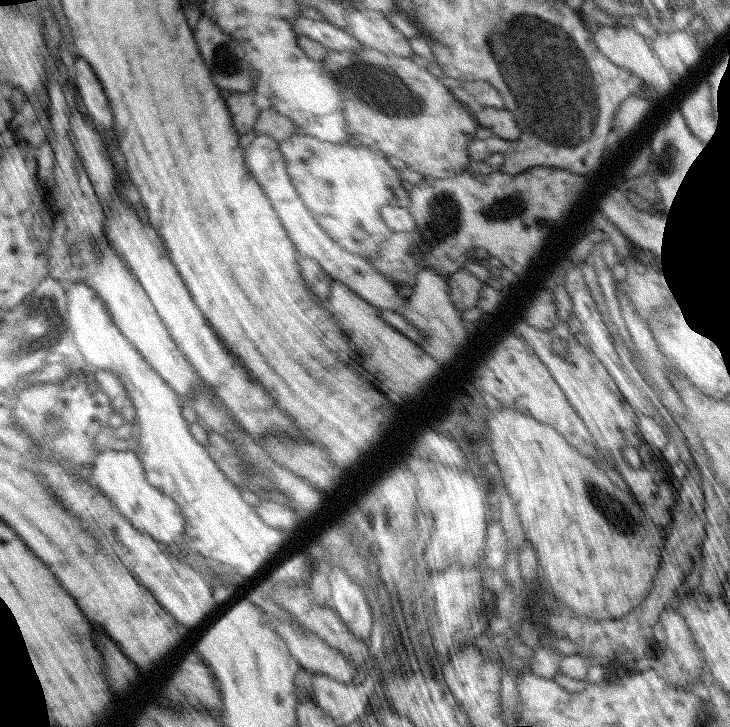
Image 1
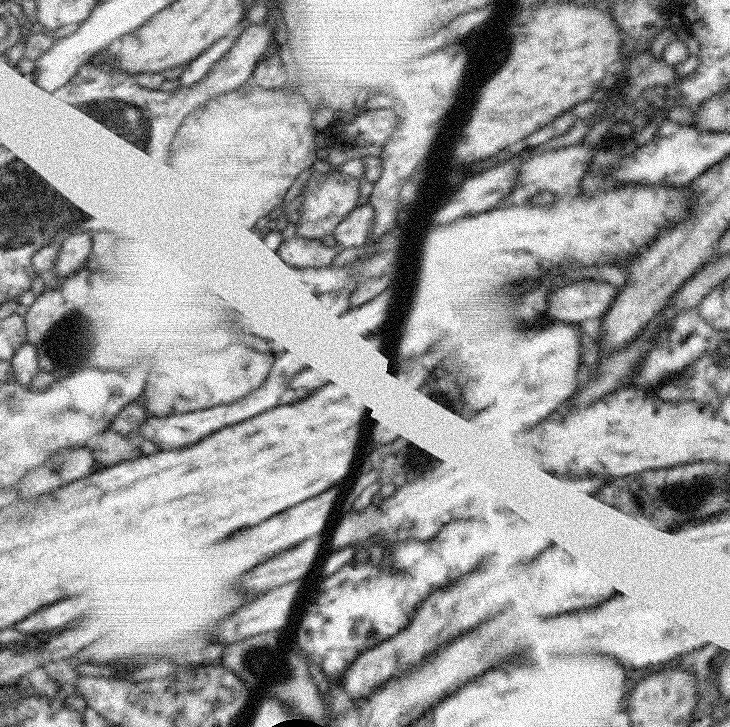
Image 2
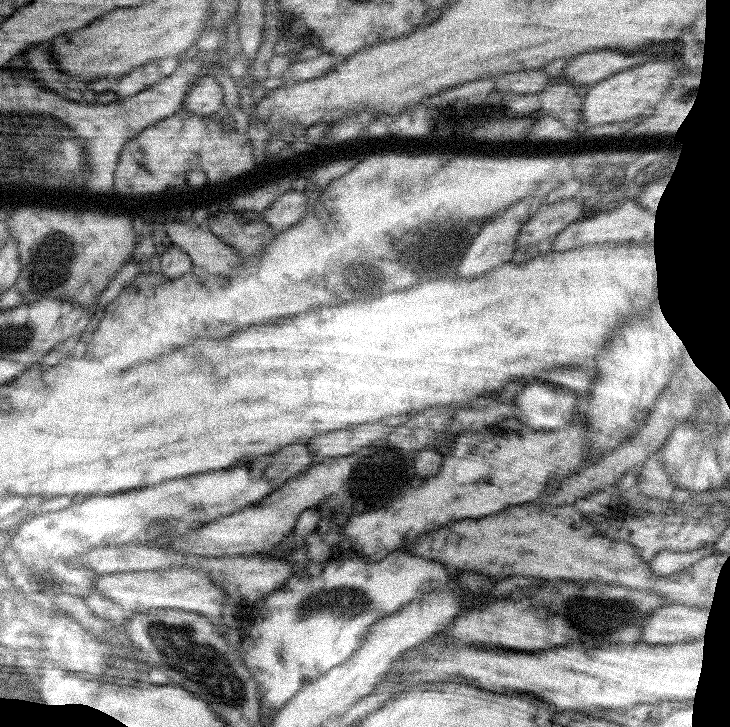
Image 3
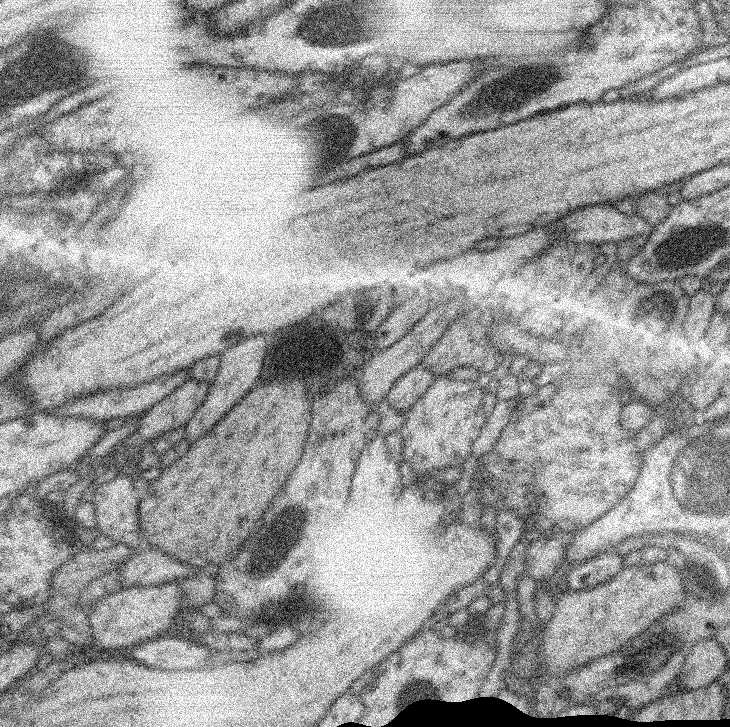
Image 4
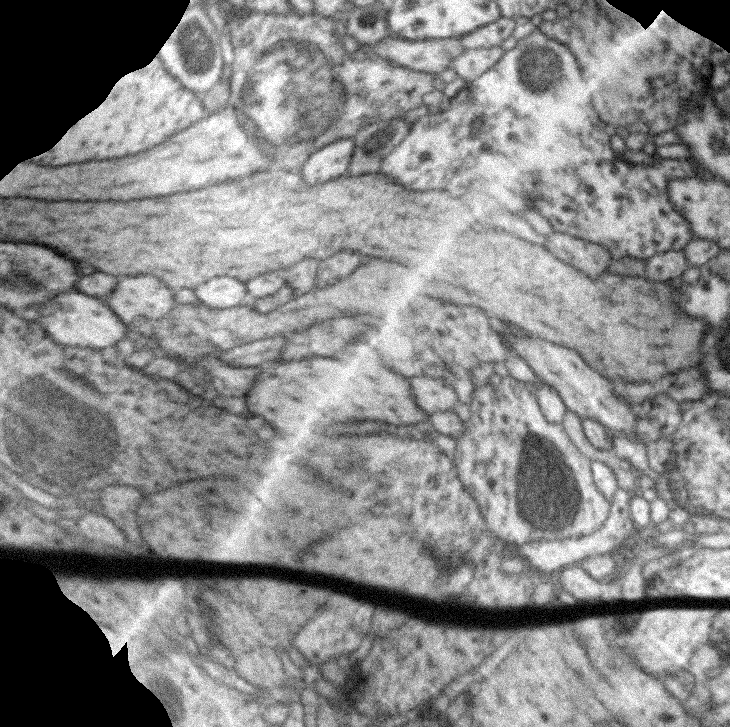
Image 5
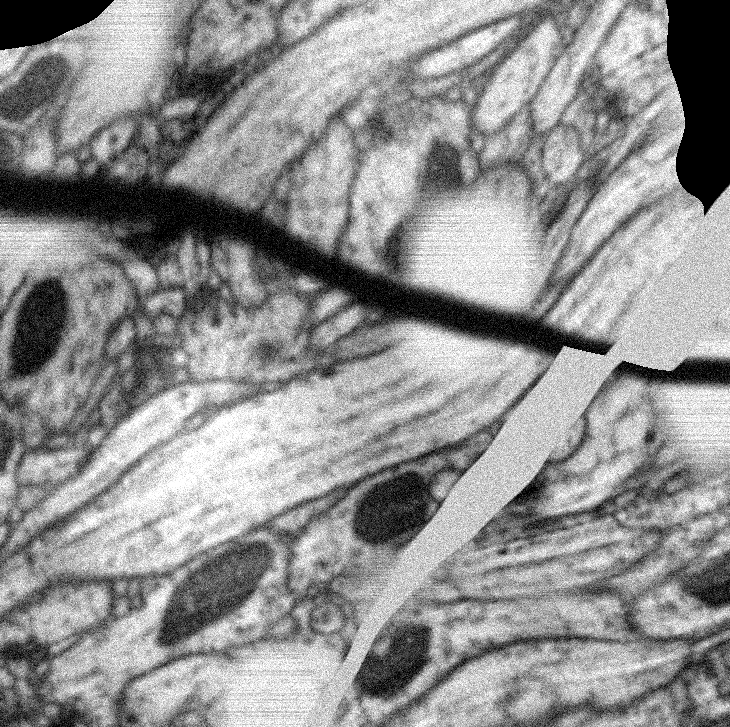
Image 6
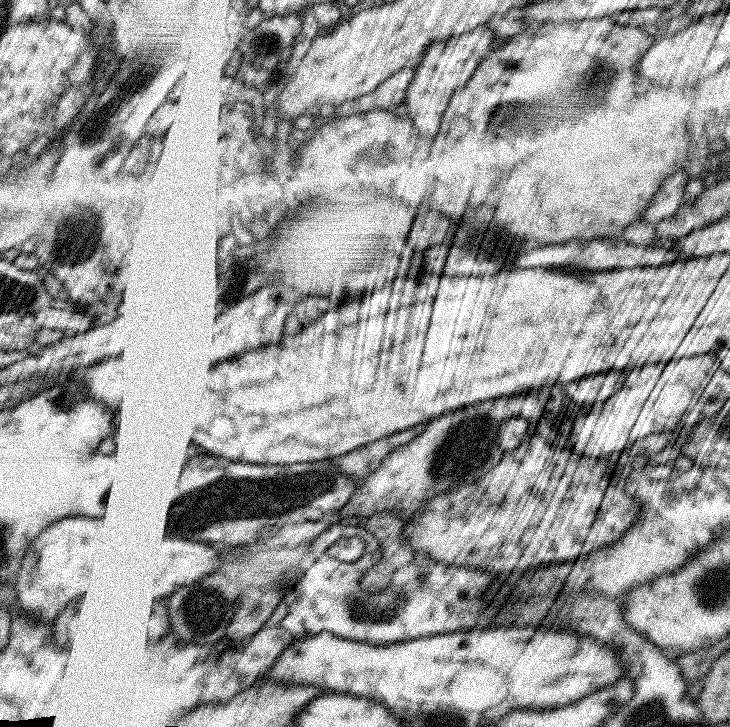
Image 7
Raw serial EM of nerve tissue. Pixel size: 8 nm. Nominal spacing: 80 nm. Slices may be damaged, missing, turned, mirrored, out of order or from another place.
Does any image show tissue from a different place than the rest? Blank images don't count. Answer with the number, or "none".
5

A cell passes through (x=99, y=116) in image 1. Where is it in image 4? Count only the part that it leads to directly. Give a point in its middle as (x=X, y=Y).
(x=693, y=78)

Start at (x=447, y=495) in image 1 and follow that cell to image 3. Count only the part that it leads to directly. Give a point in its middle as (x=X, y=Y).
(x=552, y=219)

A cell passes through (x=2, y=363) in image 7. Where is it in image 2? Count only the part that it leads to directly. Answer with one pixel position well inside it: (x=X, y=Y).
(x=66, y=467)

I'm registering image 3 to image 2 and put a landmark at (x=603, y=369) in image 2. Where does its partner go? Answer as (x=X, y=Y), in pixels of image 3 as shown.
(x=561, y=485)

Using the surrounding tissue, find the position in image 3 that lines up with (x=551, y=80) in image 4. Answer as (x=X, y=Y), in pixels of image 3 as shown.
(x=138, y=519)

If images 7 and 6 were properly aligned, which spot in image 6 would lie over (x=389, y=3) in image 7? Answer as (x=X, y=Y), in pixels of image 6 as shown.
(x=232, y=98)

